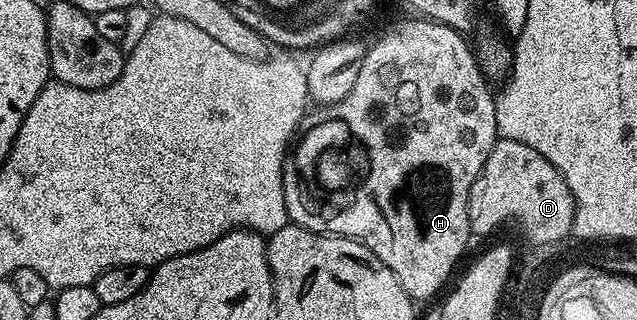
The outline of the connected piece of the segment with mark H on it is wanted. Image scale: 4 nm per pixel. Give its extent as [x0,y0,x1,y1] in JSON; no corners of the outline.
[282,18,500,302]

